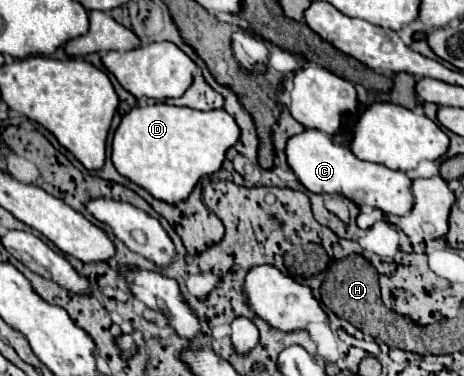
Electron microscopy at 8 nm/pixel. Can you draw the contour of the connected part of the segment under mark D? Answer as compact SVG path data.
M154 103L134 107L122 117L114 133L112 161L120 175L146 189L154 199L178 205L190 197L202 177L220 171L226 151L234 147L238 139L240 127L224 109L194 111L188 107Z

